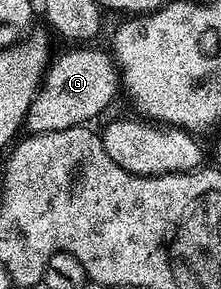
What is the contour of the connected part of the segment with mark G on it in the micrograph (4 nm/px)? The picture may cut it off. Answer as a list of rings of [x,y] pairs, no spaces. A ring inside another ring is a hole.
[[[73,46],[70,52],[50,63],[40,88],[25,115],[24,127],[30,133],[71,130],[88,125],[119,92],[119,73],[108,51],[97,46]]]

